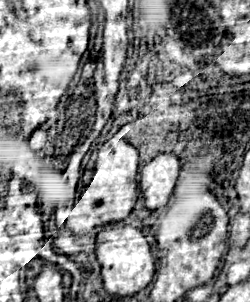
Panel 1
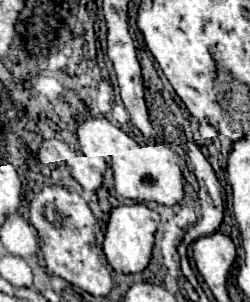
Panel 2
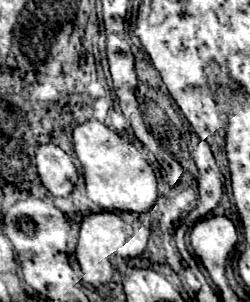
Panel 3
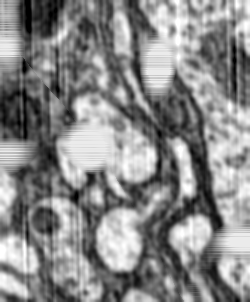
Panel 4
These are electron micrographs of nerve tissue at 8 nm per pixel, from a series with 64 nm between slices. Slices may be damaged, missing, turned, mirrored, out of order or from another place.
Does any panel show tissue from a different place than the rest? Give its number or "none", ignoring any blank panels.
none

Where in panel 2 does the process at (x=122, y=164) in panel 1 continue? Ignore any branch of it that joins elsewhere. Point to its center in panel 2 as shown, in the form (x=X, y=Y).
(x=144, y=169)

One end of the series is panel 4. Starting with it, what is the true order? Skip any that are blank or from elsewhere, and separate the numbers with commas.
4, 3, 2, 1

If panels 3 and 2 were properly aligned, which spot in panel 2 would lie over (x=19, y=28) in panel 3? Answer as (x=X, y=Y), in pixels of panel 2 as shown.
(x=20, y=17)

